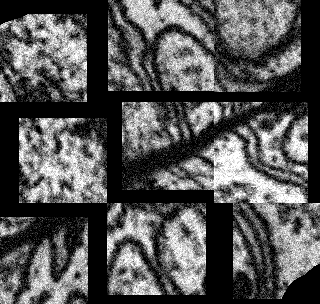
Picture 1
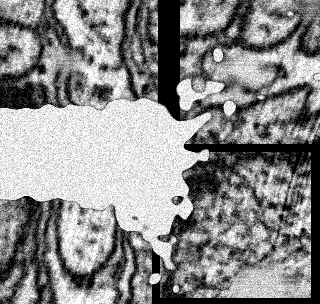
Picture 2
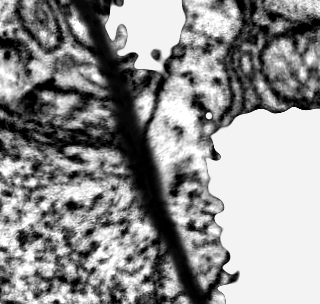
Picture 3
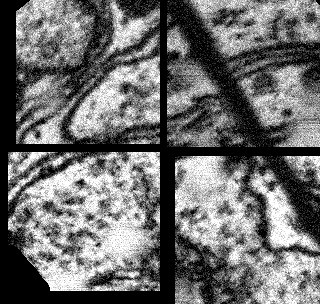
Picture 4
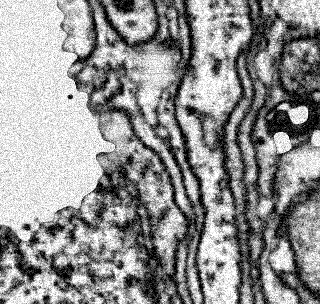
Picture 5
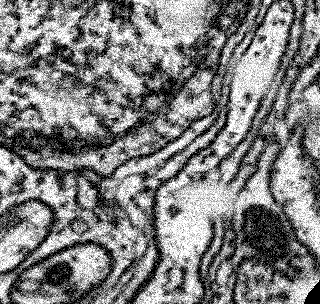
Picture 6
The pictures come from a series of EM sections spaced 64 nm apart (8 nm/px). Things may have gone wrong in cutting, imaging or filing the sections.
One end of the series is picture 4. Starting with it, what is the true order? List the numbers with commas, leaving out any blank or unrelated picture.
4, 1, 2, 3, 5, 6

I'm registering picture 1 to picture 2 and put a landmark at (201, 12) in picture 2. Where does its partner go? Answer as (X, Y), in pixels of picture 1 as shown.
(183, 240)

